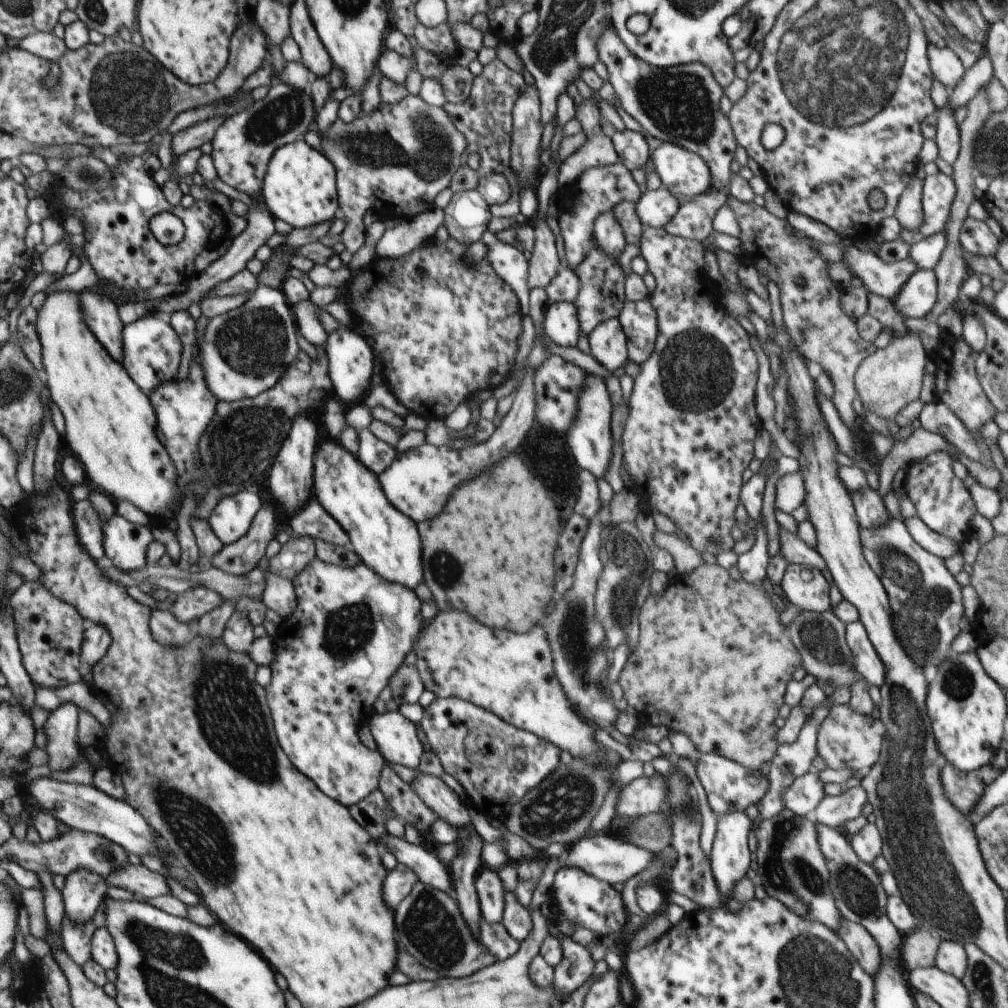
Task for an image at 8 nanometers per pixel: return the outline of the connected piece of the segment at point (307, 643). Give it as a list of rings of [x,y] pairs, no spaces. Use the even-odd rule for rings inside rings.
[[[314,558],[309,565],[304,567],[292,580],[295,593],[297,596],[297,605],[292,616],[282,619],[282,623],[277,631],[272,635],[274,642],[275,655],[270,664],[271,680],[270,684],[265,686],[267,694],[268,706],[275,724],[275,731],[280,746],[290,759],[290,762],[309,779],[312,779],[316,786],[330,798],[336,799],[344,806],[360,802],[365,796],[368,796],[373,790],[379,788],[379,778],[381,770],[385,765],[385,758],[378,750],[368,749],[358,738],[358,720],[354,714],[362,714],[362,710],[374,710],[370,704],[370,698],[378,697],[380,692],[389,684],[389,680],[393,674],[401,667],[408,654],[413,650],[413,644],[417,641],[422,630],[422,615],[420,610],[420,600],[410,592],[406,586],[400,583],[390,582],[383,576],[380,576],[372,567],[360,561],[353,567],[343,567],[322,562],[318,558]]]

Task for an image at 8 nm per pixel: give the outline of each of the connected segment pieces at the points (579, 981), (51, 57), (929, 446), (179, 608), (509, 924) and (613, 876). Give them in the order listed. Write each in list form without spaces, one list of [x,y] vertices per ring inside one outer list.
[[[567,935],[560,938],[562,938],[563,961],[554,967],[552,985],[566,998],[589,979],[596,961],[588,947],[572,941]]]
[[[34,31],[31,35],[19,40],[18,48],[48,59],[52,63],[51,67],[55,67],[58,65],[58,60],[64,54],[67,46],[53,32]]]
[[[922,427],[912,431],[908,438],[895,440],[892,450],[882,457],[879,473],[879,495],[883,498],[893,491],[893,482],[899,469],[906,470],[912,462],[920,462],[928,454],[937,451],[945,452],[954,460],[962,458],[962,452],[949,443],[943,436],[930,432]]]
[[[192,587],[185,593],[177,594],[172,612],[183,623],[200,618],[203,614],[213,611],[223,603],[223,596],[206,587]]]
[[[506,889],[505,901],[501,922],[506,927],[507,933],[521,943],[532,931],[531,913],[516,900],[512,891]]]
[[[597,832],[576,841],[574,846],[571,846],[564,858],[562,858],[564,859],[562,866],[576,867],[611,885],[624,884],[632,876],[636,876],[647,867],[650,868],[648,864],[655,855],[657,854],[644,850],[633,843],[622,842],[618,836],[613,837],[609,833]]]

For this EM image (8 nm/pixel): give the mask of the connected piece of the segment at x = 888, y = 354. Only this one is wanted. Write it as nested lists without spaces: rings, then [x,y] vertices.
[[[910,330],[895,337],[887,347],[876,349],[860,363],[855,374],[855,387],[863,406],[882,418],[893,419],[899,410],[921,395],[929,359],[920,336]]]

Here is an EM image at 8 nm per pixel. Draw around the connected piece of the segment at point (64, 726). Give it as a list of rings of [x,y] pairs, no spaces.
[[[67,702],[53,710],[40,733],[40,745],[50,755],[52,770],[66,770],[74,765],[82,751],[77,743],[77,720],[80,708]]]

